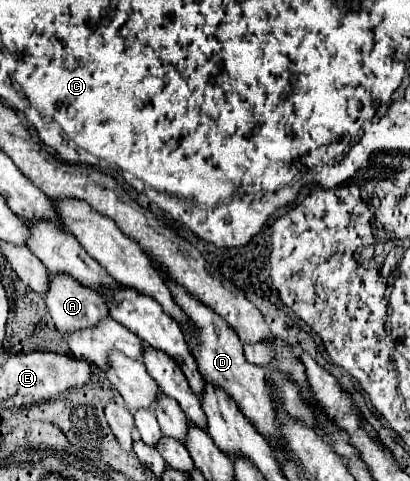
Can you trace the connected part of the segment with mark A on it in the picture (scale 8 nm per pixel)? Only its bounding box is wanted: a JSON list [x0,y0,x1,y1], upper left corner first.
[46,274,110,336]

